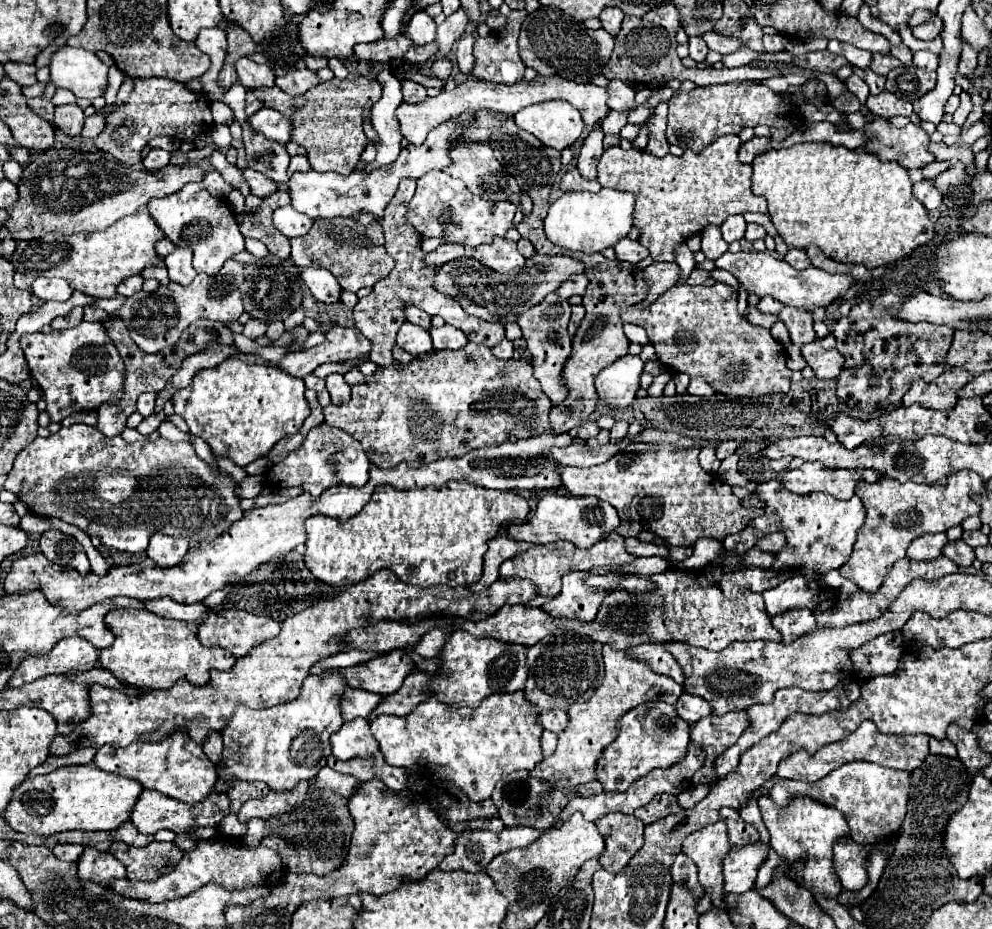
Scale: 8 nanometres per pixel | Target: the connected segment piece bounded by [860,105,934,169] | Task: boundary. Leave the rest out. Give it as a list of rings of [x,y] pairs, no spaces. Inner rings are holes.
[[[864,105],[860,107],[860,113],[866,115],[866,125],[864,125],[864,133],[866,133],[864,151],[866,153],[876,155],[880,161],[896,161],[904,169],[920,169],[920,167],[924,167],[924,165],[928,165],[928,163],[934,161],[934,155],[928,151],[930,137],[928,137],[928,133],[920,125],[912,125],[910,123],[910,125],[898,129],[898,127],[890,125],[888,119],[872,115]]]

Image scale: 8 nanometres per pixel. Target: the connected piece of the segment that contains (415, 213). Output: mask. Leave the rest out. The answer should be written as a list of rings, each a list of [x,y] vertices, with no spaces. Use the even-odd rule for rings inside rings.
[[[430,171],[426,175],[422,175],[418,179],[418,187],[414,197],[408,203],[408,213],[406,213],[406,225],[414,227],[414,231],[422,237],[422,239],[430,239],[430,237],[442,237],[444,243],[460,243],[466,247],[466,251],[474,251],[478,245],[482,243],[490,243],[496,235],[504,235],[510,227],[512,227],[512,219],[516,213],[516,205],[510,201],[484,201],[476,195],[472,195],[466,185],[462,185],[462,181],[450,177],[444,171]]]

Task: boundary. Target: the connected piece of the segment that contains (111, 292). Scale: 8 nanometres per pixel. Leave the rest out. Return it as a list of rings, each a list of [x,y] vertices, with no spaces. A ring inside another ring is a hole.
[[[140,209],[130,217],[118,219],[104,231],[94,233],[48,233],[40,239],[18,241],[10,261],[16,271],[34,277],[62,277],[74,291],[82,291],[90,297],[116,297],[116,289],[122,281],[142,275],[148,265],[160,265],[162,257],[156,253],[156,243],[166,239],[154,217]]]

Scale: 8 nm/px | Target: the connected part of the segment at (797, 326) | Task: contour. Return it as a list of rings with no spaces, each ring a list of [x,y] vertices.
[[[784,307],[778,313],[778,317],[788,327],[790,339],[794,345],[812,343],[816,339],[816,333],[812,329],[812,315],[808,311],[796,309],[796,307]]]

